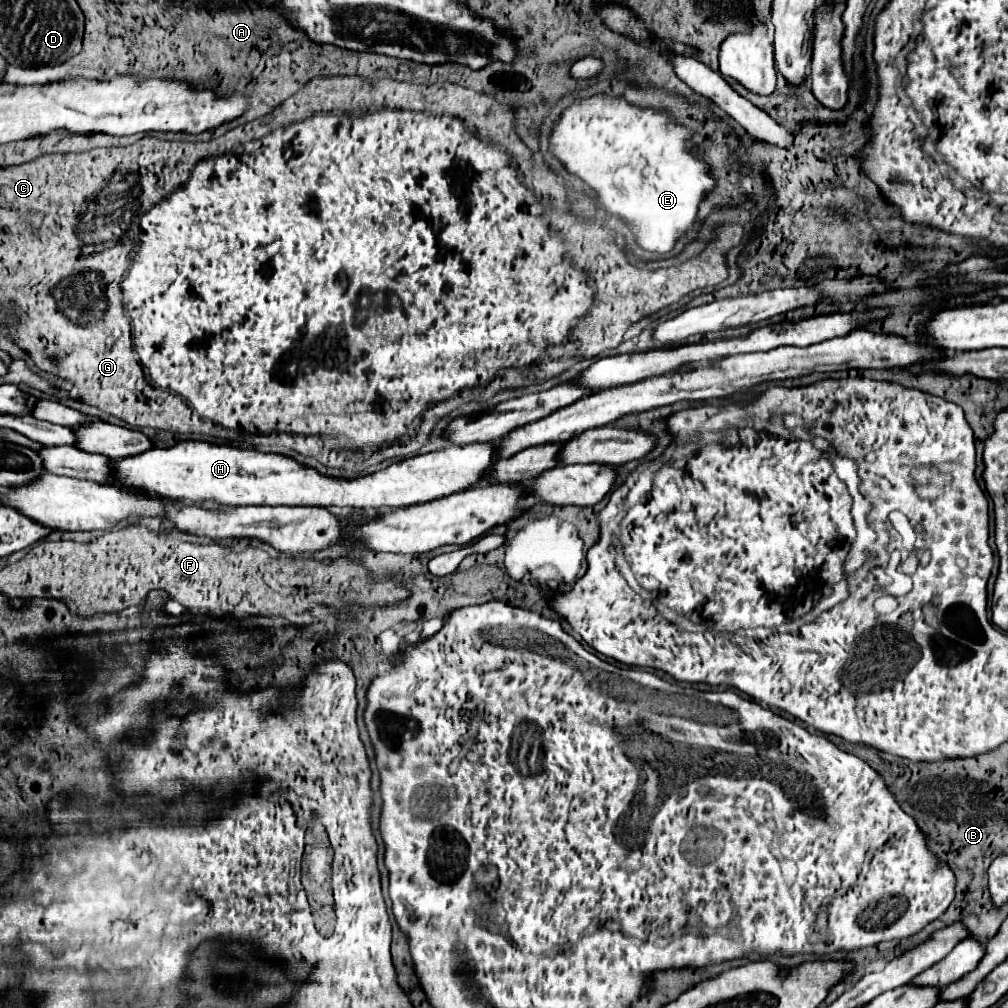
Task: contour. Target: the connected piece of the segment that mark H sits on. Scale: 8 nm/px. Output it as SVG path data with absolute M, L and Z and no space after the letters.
M178 441L166 449L150 449L148 453L140 453L136 457L126 457L116 463L116 483L124 487L138 487L160 497L168 499L184 499L192 501L216 501L220 505L314 505L314 507L350 507L350 509L380 509L380 507L404 507L416 505L424 501L432 501L436 497L446 497L456 491L470 489L482 481L484 471L492 461L496 461L496 443L484 445L464 445L464 447L448 447L442 451L408 457L404 461L392 463L386 469L376 473L344 479L344 477L328 477L318 469L298 463L296 459L280 453L262 453L256 449L236 447L232 443L210 443L210 441Z

